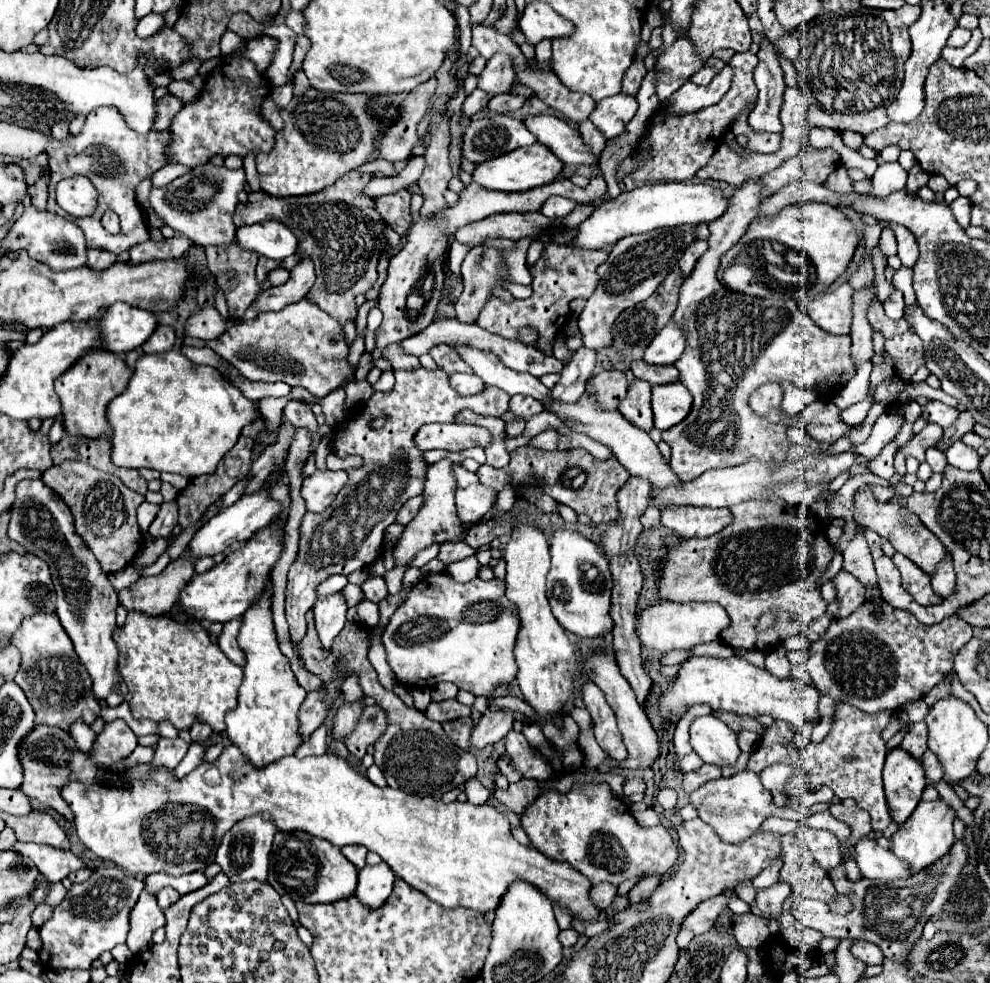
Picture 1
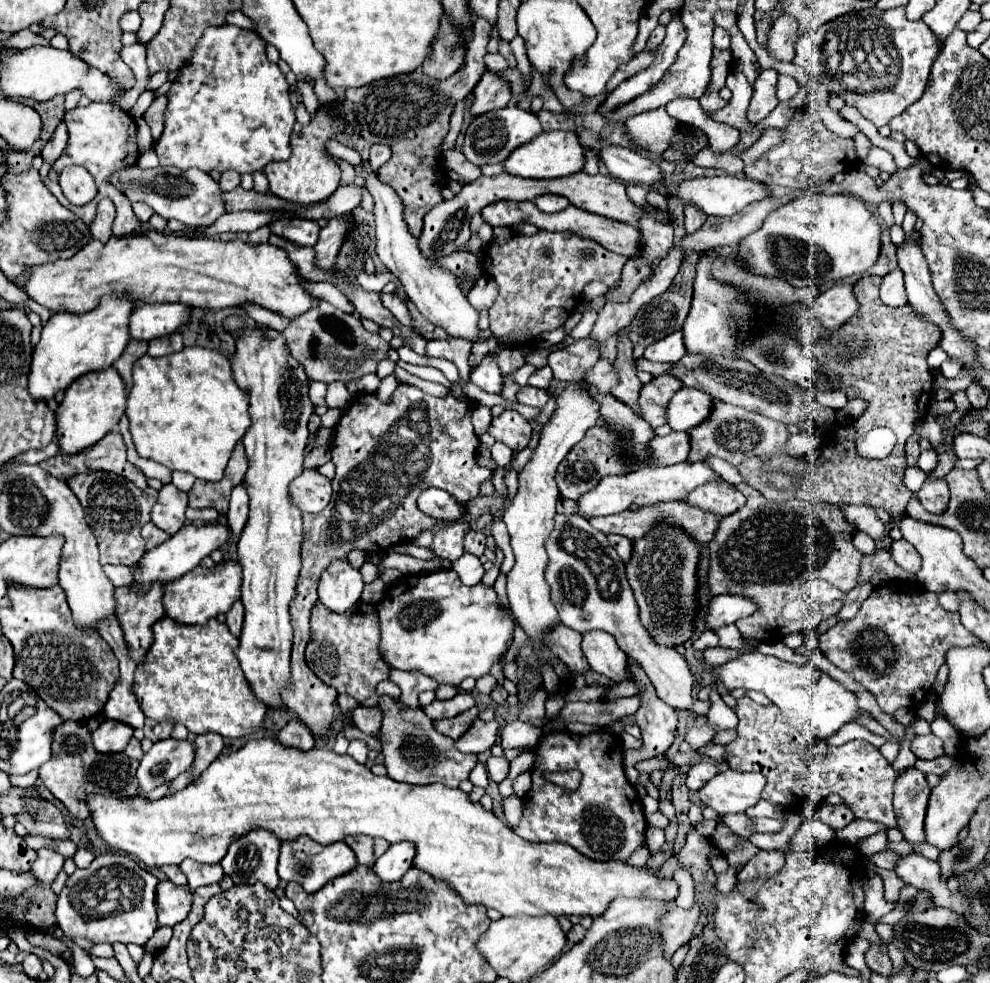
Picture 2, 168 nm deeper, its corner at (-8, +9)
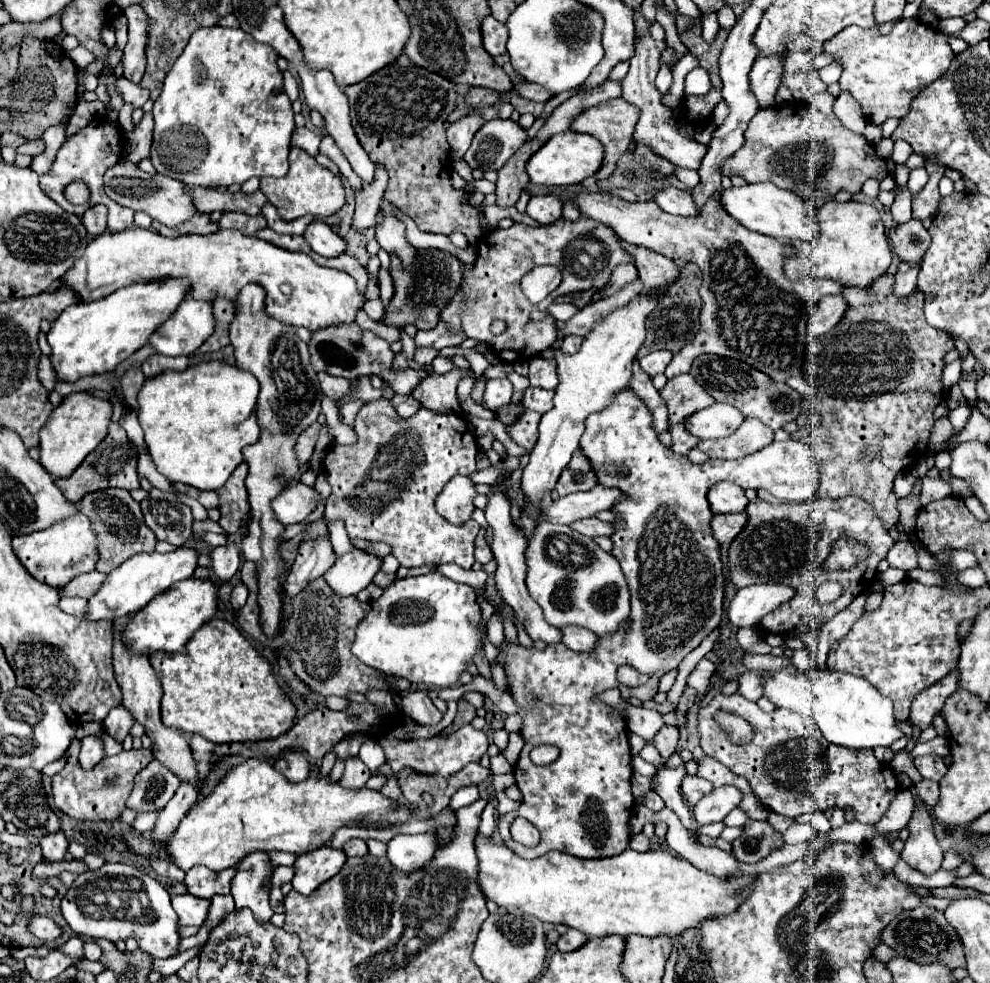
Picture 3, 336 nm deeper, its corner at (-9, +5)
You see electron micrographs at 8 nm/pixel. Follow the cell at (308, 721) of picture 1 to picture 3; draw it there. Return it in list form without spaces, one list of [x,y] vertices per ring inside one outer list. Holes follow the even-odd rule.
[[[288,751],[284,757],[274,759],[274,767],[288,779],[288,781],[304,781],[310,773],[308,759],[302,751]]]

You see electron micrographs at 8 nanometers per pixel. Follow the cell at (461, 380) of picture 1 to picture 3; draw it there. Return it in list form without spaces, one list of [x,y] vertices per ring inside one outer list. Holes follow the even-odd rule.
[[[504,377],[504,379],[490,379],[486,383],[486,393],[484,393],[484,403],[490,411],[498,411],[506,405],[510,405],[512,399],[512,383]]]

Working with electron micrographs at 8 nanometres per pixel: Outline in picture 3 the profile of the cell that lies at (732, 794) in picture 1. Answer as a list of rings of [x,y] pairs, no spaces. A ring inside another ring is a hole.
[[[732,785],[714,789],[710,795],[702,797],[698,801],[698,805],[694,807],[694,811],[692,811],[694,813],[694,821],[698,825],[708,825],[708,823],[724,821],[724,817],[734,807],[738,807],[740,801],[742,801],[742,793],[736,787],[732,787]]]

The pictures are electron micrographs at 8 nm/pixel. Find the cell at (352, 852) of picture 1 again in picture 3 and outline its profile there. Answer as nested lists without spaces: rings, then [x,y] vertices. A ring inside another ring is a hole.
[[[350,839],[350,841],[344,843],[342,851],[348,857],[354,857],[354,855],[366,855],[368,853],[368,847],[366,847],[366,841],[362,841],[362,839]]]

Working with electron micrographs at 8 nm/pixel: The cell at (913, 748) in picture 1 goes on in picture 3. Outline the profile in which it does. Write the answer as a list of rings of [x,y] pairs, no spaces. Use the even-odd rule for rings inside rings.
[[[926,755],[926,757],[918,757],[914,759],[914,767],[920,771],[922,779],[930,779],[930,781],[940,781],[946,773],[946,763],[944,759],[936,757],[936,755]]]

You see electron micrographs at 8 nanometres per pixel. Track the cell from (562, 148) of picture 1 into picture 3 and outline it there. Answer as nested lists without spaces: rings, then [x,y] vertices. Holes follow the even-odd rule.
[[[668,187],[656,195],[656,203],[672,215],[682,215],[682,217],[698,217],[700,209],[694,205],[692,193]]]

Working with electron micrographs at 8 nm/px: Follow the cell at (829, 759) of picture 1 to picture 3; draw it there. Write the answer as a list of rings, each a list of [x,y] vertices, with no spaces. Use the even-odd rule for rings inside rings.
[[[720,693],[712,697],[712,701],[698,711],[698,735],[706,755],[720,761],[732,773],[746,777],[762,805],[790,819],[806,813],[808,797],[818,811],[852,807],[856,821],[878,823],[900,789],[894,771],[886,769],[886,765],[874,757],[874,751],[846,749],[828,743],[822,733],[818,733],[818,725],[814,725],[810,717],[802,717],[788,709],[764,713],[754,701],[744,699],[740,693]],[[716,711],[728,711],[744,717],[756,731],[754,739],[746,745],[732,745],[726,741],[726,735],[714,721]]]

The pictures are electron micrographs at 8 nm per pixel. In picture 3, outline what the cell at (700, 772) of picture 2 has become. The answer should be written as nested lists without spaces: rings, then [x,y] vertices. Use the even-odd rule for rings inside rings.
[[[694,775],[694,777],[684,777],[682,779],[682,785],[680,785],[680,793],[682,793],[682,797],[686,799],[686,803],[690,805],[690,807],[694,807],[704,795],[708,795],[710,791],[712,791],[714,787],[712,787],[712,783],[710,781],[706,781],[706,779],[702,779],[702,777],[698,777],[698,775]]]

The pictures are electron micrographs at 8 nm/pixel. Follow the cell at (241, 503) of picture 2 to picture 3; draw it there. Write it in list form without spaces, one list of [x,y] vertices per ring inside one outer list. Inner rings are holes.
[[[234,543],[224,547],[214,547],[210,553],[210,567],[218,581],[230,581],[240,569],[240,549]]]

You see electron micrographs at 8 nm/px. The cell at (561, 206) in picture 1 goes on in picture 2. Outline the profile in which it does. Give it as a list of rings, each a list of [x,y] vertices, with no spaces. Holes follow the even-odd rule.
[[[543,195],[543,197],[537,197],[535,199],[535,205],[545,211],[545,213],[557,213],[557,211],[563,211],[565,207],[569,207],[569,199],[561,197],[561,195]]]

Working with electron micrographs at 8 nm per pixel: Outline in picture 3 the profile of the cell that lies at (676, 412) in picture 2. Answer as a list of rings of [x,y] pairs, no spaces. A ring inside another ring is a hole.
[[[714,403],[686,419],[686,429],[700,439],[718,439],[734,433],[746,417],[734,405]]]

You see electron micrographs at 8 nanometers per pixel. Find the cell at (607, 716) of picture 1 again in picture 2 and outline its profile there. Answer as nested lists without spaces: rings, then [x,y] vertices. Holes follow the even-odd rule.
[[[561,625],[559,629],[555,627],[553,633],[549,635],[549,649],[571,669],[581,675],[589,671],[589,663],[585,661],[581,653],[581,633]]]

